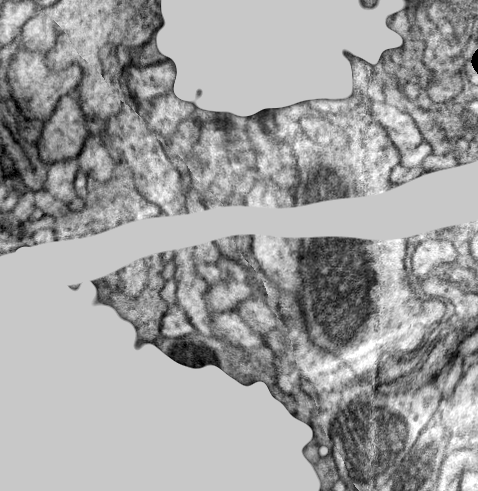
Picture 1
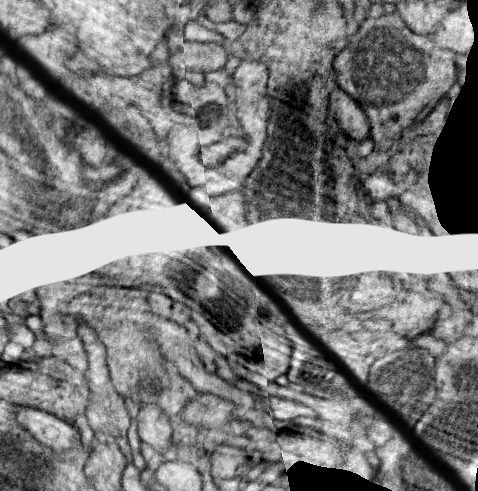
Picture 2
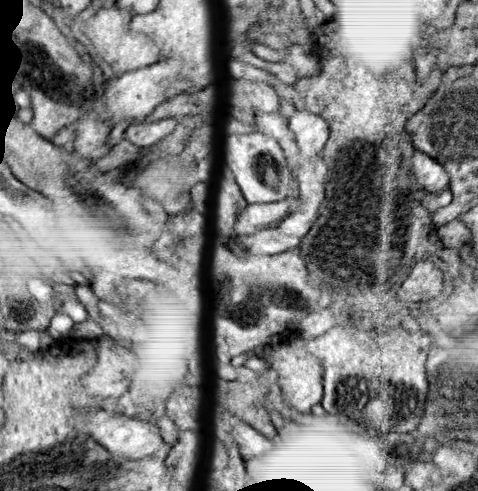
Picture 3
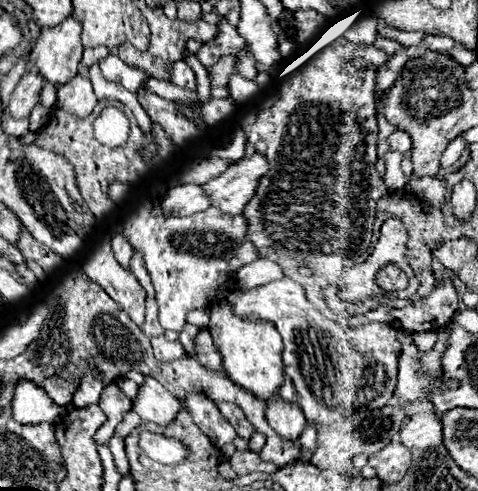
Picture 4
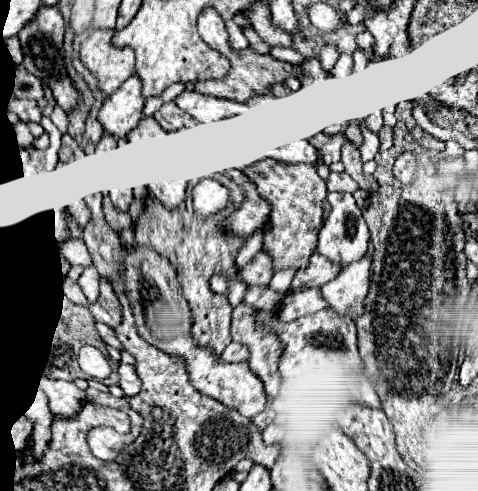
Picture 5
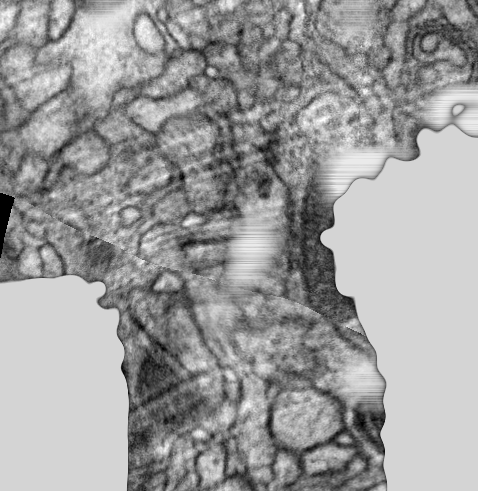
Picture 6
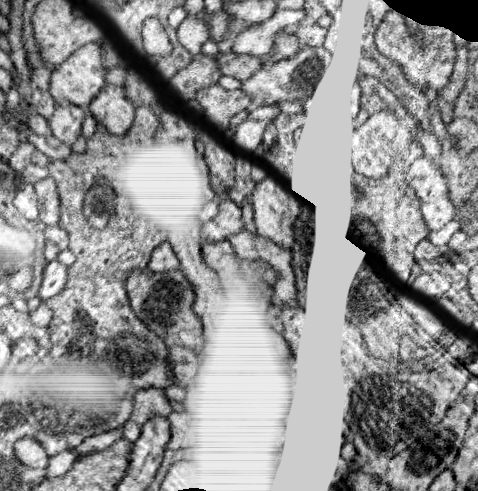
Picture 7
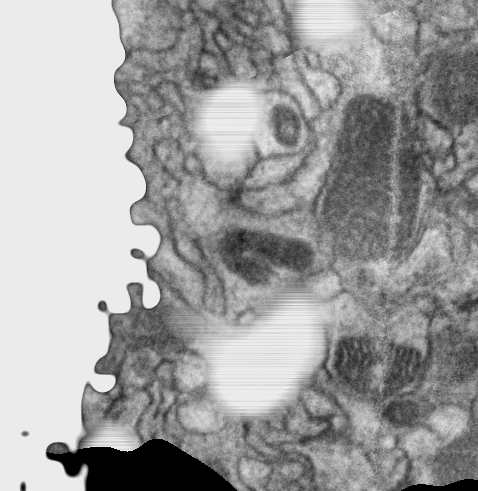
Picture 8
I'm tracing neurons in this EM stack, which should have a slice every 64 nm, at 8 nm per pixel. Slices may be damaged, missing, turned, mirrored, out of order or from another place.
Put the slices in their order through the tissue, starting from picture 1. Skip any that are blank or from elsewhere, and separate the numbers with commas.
1, 7, 6, 5, 4, 8, 3, 2

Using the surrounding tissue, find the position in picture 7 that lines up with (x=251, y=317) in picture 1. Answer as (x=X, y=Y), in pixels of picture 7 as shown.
(x=231, y=249)

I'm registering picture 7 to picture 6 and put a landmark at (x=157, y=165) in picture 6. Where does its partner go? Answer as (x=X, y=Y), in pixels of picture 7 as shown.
(x=184, y=135)

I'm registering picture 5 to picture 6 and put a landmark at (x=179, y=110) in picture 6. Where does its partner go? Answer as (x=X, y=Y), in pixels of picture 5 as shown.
(x=279, y=155)

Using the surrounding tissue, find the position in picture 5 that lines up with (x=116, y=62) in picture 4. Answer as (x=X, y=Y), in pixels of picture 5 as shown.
(x=186, y=98)

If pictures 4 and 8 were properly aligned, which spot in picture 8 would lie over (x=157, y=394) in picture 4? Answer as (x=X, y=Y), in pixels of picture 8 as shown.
(x=200, y=369)

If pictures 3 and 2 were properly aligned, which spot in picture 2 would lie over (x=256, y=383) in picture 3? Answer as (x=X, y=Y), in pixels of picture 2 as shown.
(x=229, y=395)

